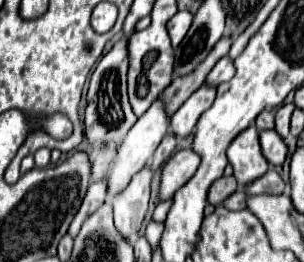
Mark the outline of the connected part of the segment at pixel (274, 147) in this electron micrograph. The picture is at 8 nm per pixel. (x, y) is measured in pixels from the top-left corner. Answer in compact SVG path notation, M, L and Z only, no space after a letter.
M264 130L260 132L260 146L264 158L270 162L270 166L280 166L286 158L286 144L276 134L276 130Z

